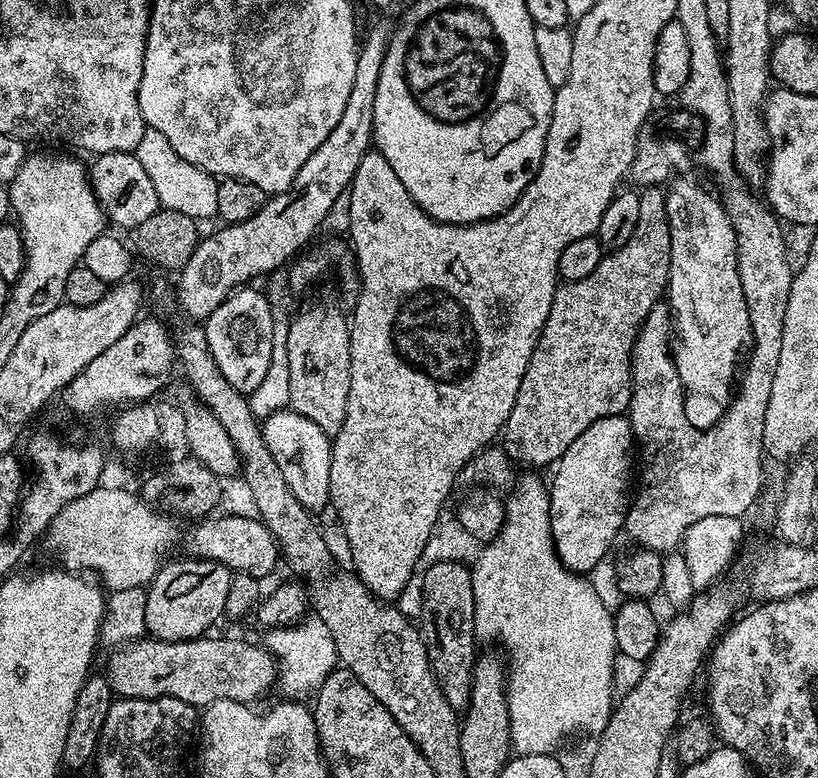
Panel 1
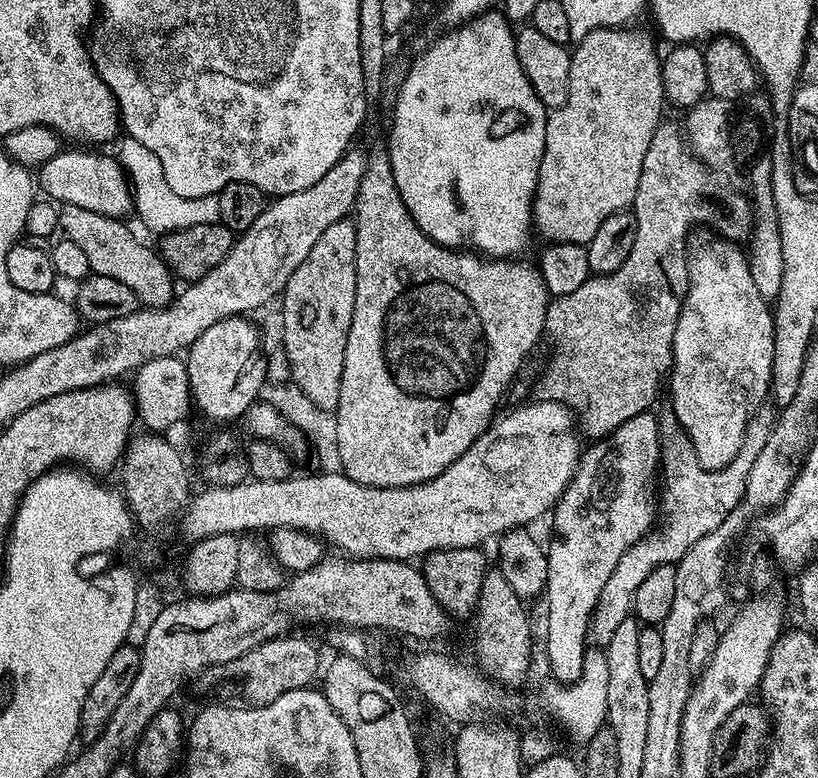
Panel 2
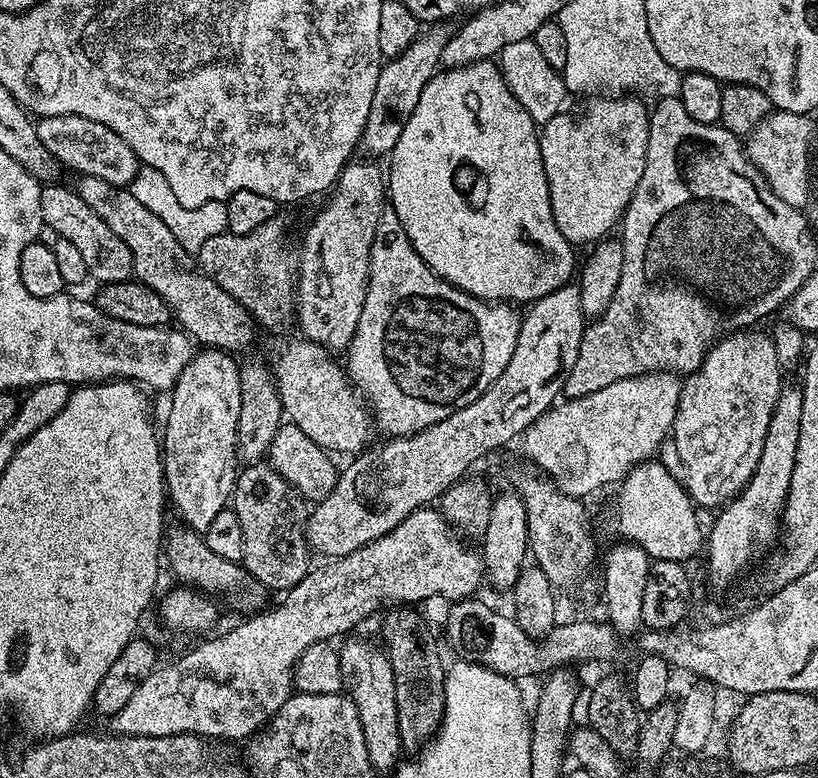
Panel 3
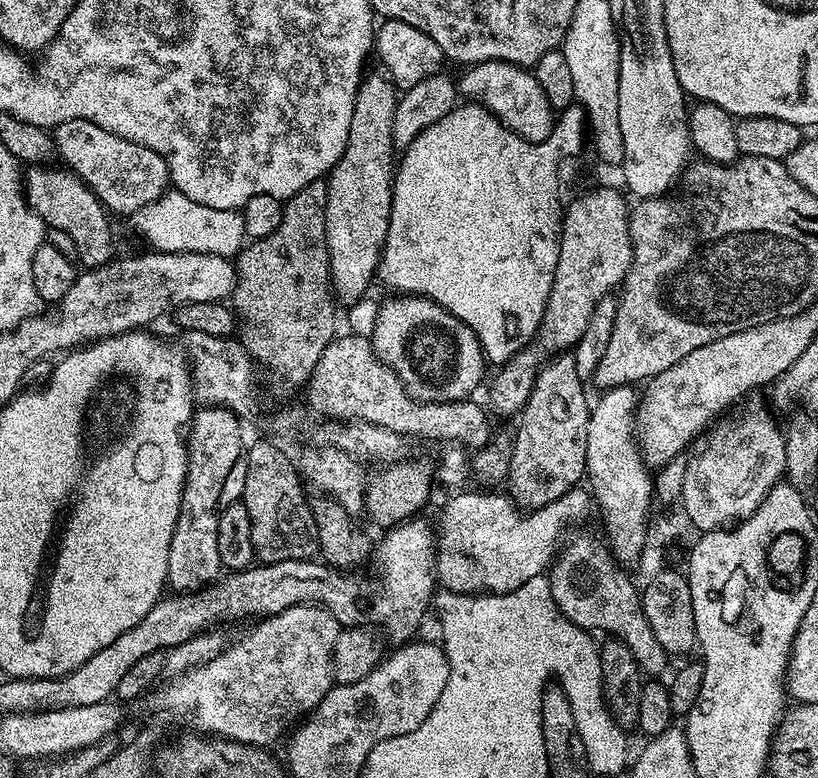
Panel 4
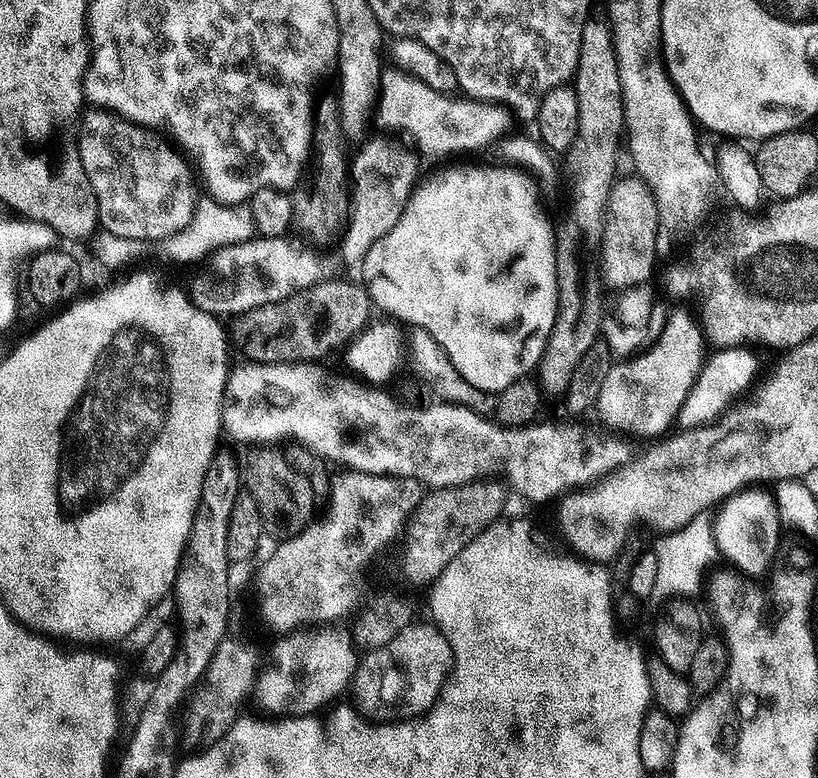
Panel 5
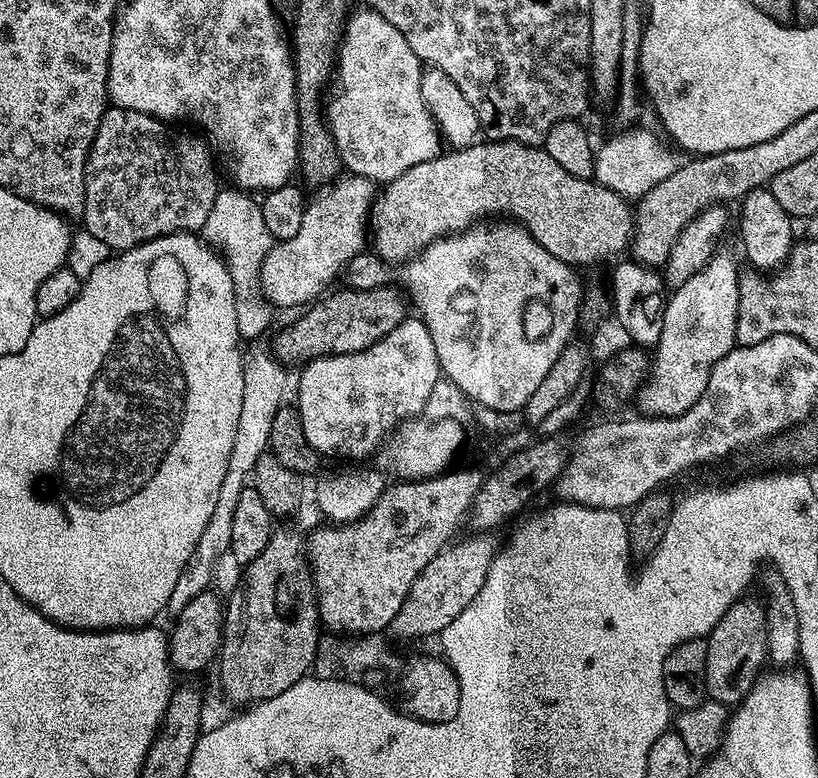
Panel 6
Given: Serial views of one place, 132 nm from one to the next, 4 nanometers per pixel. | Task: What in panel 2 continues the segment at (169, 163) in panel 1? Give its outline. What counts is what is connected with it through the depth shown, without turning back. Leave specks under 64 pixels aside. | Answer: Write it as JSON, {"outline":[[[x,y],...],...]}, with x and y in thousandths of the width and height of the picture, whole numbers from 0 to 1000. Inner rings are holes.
{"outline":[[[153,174],[145,181],[147,195],[144,194],[144,204],[152,220],[156,224],[156,234],[161,238],[161,254],[164,258],[165,276],[171,276],[171,283],[189,301],[204,301],[216,298],[224,293],[232,290],[247,290],[248,288],[268,288],[269,271],[267,270],[267,251],[248,252],[247,254],[225,254],[218,249],[213,249],[213,244],[208,244],[208,234],[203,234],[203,224],[198,224],[198,208],[193,208],[187,194],[181,193],[178,188],[174,188],[174,183],[169,183],[163,175]]]}

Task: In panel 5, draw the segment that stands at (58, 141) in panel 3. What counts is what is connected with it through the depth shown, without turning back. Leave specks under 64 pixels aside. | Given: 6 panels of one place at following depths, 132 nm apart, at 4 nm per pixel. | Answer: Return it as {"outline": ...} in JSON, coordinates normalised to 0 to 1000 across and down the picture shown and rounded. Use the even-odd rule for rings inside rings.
{"outline":[[[112,136],[98,150],[93,181],[100,219],[105,219],[105,229],[110,229],[120,260],[121,292],[126,297],[145,301],[148,306],[194,311],[232,285],[242,256],[242,231],[236,212],[194,168],[175,165],[172,159],[159,157],[130,139]]]}

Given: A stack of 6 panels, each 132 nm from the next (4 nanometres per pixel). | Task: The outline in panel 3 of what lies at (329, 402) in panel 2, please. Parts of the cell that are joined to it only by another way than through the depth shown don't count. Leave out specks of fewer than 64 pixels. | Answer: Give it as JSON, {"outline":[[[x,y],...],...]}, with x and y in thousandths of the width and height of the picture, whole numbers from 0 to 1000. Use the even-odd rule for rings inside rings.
{"outline":[[[435,203],[422,211],[400,253],[401,263],[383,280],[372,303],[372,315],[364,319],[359,411],[363,418],[367,415],[366,431],[411,455],[424,449],[433,434],[433,424],[438,424],[438,409],[443,409],[443,388],[447,388],[457,296],[462,296],[465,276],[472,271],[472,226],[466,212],[463,216],[460,211],[463,210],[450,203]]]}

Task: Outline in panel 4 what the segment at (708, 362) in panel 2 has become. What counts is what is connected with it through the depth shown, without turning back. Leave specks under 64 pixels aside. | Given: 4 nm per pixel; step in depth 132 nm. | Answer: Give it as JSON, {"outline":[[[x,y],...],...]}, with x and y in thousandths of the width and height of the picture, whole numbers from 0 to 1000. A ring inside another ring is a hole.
{"outline":[[[924,524],[906,540],[889,540],[864,557],[861,577],[836,599],[830,647],[842,663],[842,675],[856,686],[899,675],[922,661],[936,635],[960,611],[958,557],[936,526]]]}

